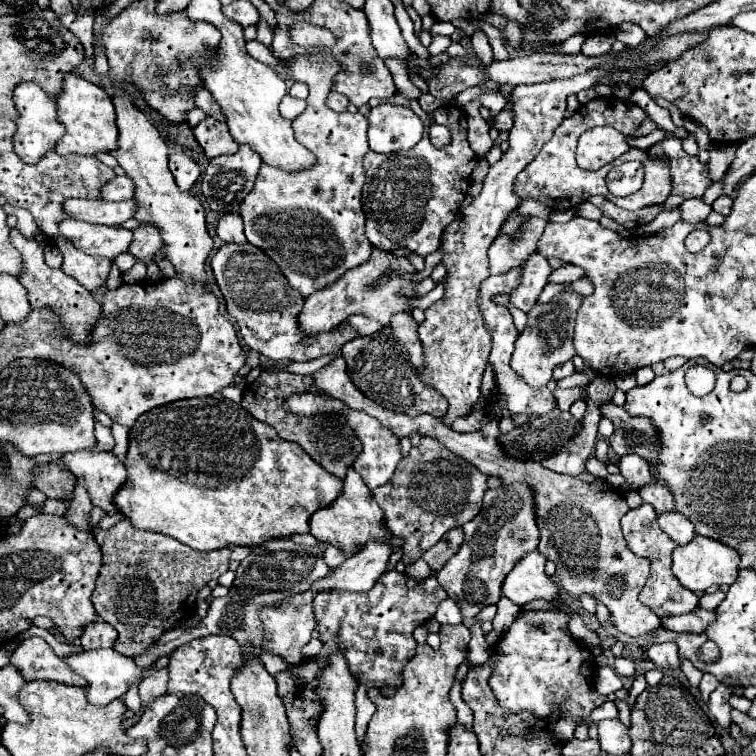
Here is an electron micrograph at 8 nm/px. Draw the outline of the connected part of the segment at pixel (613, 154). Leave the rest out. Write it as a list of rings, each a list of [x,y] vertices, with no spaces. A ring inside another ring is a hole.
[[[593,127],[579,137],[577,165],[587,171],[597,171],[619,155],[627,153],[631,145],[627,137],[613,127]]]

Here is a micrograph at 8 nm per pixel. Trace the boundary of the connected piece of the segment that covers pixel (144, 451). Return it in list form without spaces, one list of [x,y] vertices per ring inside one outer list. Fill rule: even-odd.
[[[219,395],[219,399],[217,397],[201,397],[201,399],[173,401],[169,405],[161,405],[157,409],[151,409],[147,415],[141,415],[129,433],[129,451],[125,457],[125,467],[127,467],[127,481],[119,487],[119,491],[113,497],[117,511],[121,511],[135,525],[135,529],[169,535],[169,537],[173,537],[173,539],[177,539],[177,541],[181,541],[181,543],[185,543],[197,551],[213,551],[213,549],[221,549],[227,545],[255,547],[255,545],[261,545],[261,543],[275,539],[275,537],[289,537],[295,533],[307,533],[309,531],[307,521],[313,515],[313,511],[327,507],[341,493],[341,487],[343,487],[341,479],[327,473],[319,463],[315,463],[305,453],[305,449],[301,449],[301,445],[281,439],[273,427],[253,419],[253,415],[249,415],[241,405],[227,401],[221,395]]]

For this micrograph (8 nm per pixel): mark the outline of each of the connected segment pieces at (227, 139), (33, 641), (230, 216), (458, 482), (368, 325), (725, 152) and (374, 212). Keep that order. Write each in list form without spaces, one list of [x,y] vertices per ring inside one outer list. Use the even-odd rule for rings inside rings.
[[[205,117],[195,129],[193,129],[199,145],[205,149],[205,155],[209,159],[217,155],[229,155],[239,149],[239,145],[233,141],[229,127],[223,121],[217,121],[213,117]]]
[[[29,637],[19,643],[11,655],[11,665],[21,671],[25,681],[57,681],[65,685],[87,685],[77,673],[73,673],[61,657],[39,637]]]
[[[223,213],[217,225],[217,235],[225,243],[241,243],[245,241],[243,235],[243,217],[239,213]]]
[[[421,437],[421,445],[401,459],[393,477],[373,491],[373,499],[385,511],[387,525],[395,537],[403,539],[403,561],[413,563],[433,547],[449,529],[471,521],[487,491],[487,475],[461,457],[443,449],[437,441]]]
[[[351,315],[345,319],[345,325],[349,323],[349,327],[353,327],[359,335],[371,335],[375,333],[375,329],[381,329],[381,325],[377,325],[373,319],[363,317],[363,315]]]
[[[737,143],[735,145],[725,145],[725,147],[719,147],[719,149],[713,149],[711,151],[711,157],[709,157],[709,171],[711,171],[711,179],[713,181],[719,181],[725,171],[729,169],[729,163],[733,161],[735,157],[735,149],[737,149]]]
[[[396,93],[390,99],[389,103],[395,105],[409,105],[425,123],[425,135],[423,139],[411,147],[409,151],[401,151],[401,153],[387,153],[387,155],[379,155],[375,151],[369,151],[363,159],[365,165],[365,173],[367,173],[367,181],[363,185],[363,211],[367,215],[367,231],[365,235],[369,237],[369,241],[373,243],[373,247],[385,249],[385,251],[393,251],[393,249],[409,249],[421,257],[427,257],[429,253],[437,251],[441,245],[441,233],[445,229],[445,225],[449,225],[449,221],[453,221],[459,203],[465,199],[467,189],[469,189],[469,175],[473,171],[473,167],[477,165],[477,155],[473,153],[469,141],[467,141],[467,119],[465,119],[465,111],[461,107],[439,107],[433,113],[427,113],[419,107],[417,101],[409,101],[407,97],[401,97]],[[437,123],[437,125],[445,125],[451,131],[451,145],[447,149],[435,149],[429,141],[429,127]]]

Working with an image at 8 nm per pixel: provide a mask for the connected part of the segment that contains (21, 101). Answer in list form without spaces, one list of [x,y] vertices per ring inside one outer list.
[[[23,81],[13,91],[13,101],[17,107],[17,119],[15,119],[17,131],[13,135],[15,153],[25,163],[37,163],[49,149],[55,147],[57,139],[61,139],[65,135],[65,125],[61,125],[61,121],[57,117],[57,95],[45,93],[45,89],[41,89],[41,85],[37,85],[33,81]]]

